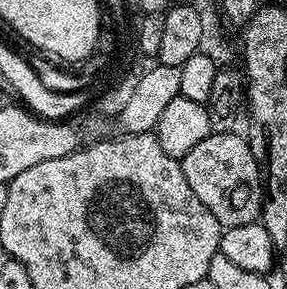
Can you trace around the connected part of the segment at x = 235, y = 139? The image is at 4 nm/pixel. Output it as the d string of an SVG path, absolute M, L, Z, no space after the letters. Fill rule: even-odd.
M212 131L205 141L193 145L189 153L181 160L185 181L201 205L217 217L219 226L226 229L233 225L249 225L256 222L263 214L263 178L259 176L259 166L253 157L253 149L242 134L235 131L217 133Z

